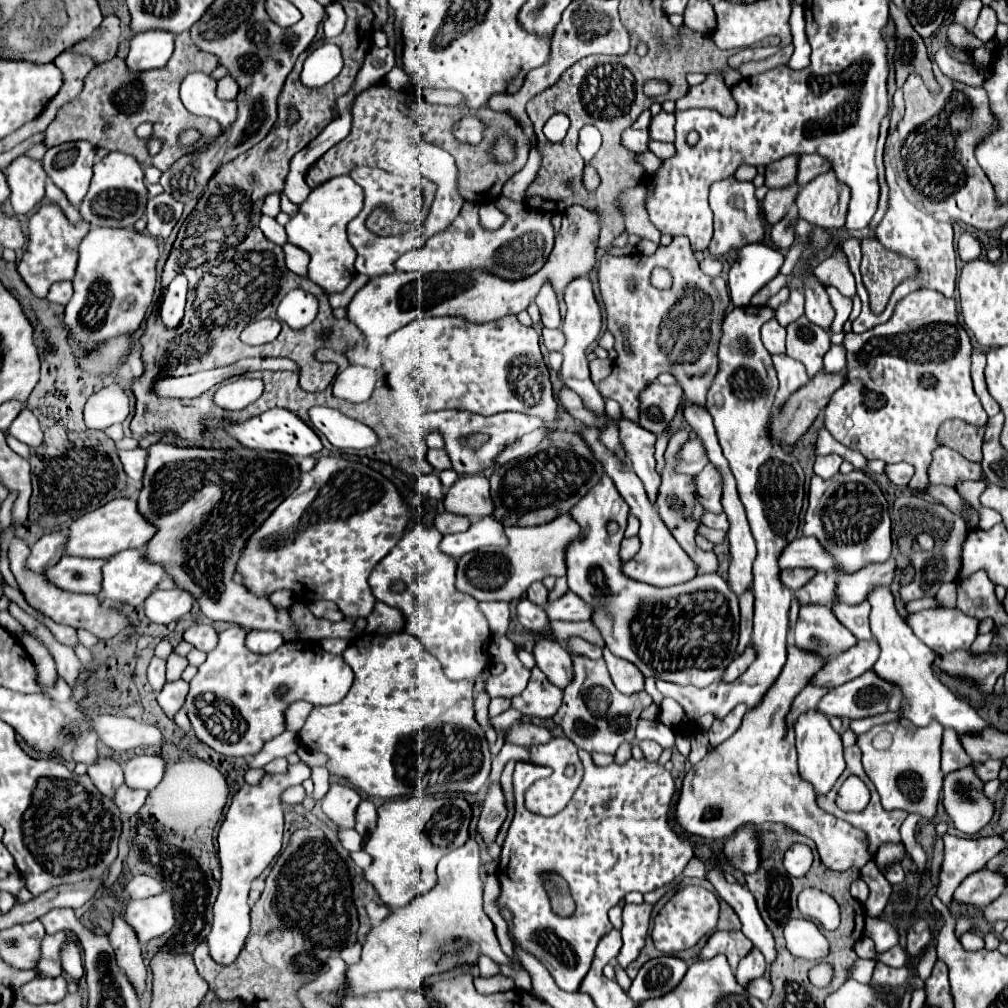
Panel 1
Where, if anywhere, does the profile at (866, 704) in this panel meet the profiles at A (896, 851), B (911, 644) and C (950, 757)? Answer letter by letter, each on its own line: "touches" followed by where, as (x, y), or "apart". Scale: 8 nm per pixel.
A: apart
B: touches (893, 685)
C: apart

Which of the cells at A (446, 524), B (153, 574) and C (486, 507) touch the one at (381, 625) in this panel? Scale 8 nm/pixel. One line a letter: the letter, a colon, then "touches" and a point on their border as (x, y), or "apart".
A: apart
B: apart
C: apart

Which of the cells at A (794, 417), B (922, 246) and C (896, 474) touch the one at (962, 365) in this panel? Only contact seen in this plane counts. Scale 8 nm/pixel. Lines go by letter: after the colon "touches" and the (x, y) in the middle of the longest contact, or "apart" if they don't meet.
A: touches (834, 392)
B: touches (896, 305)
C: touches (907, 463)

